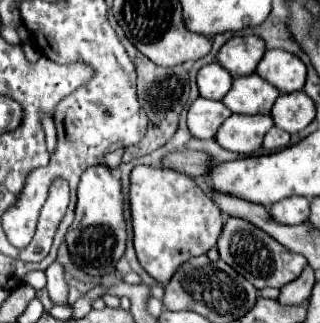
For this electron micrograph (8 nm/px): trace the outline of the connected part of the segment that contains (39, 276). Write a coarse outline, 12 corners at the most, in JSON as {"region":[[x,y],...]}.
{"region":[[31,271],[27,283],[39,291],[45,289],[45,271]]}

